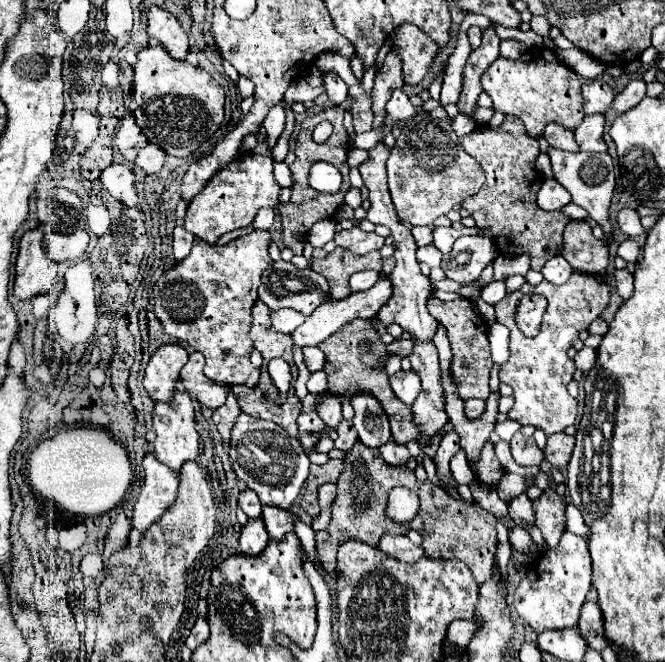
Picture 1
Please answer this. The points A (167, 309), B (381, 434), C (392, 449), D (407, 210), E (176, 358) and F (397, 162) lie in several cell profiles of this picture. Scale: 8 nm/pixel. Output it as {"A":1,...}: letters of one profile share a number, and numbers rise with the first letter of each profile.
{"A":1,"B":2,"C":3,"D":4,"E":5,"F":4}

